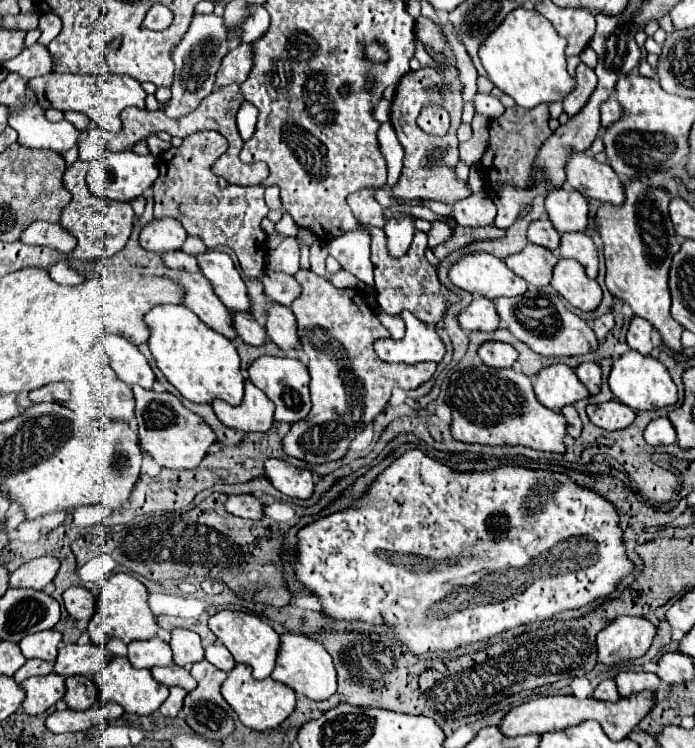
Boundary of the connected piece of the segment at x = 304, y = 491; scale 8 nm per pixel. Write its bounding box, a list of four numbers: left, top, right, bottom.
[265,458,313,500]

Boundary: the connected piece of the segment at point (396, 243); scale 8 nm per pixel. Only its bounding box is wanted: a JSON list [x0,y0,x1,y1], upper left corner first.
[383,214,415,258]

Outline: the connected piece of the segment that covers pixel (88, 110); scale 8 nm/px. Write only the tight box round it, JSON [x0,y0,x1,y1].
[29,72,147,132]

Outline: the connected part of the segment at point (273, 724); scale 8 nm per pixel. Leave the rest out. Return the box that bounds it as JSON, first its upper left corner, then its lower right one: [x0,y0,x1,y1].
[221,664,295,730]

